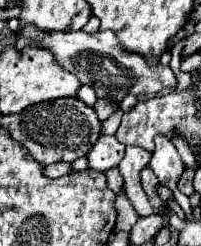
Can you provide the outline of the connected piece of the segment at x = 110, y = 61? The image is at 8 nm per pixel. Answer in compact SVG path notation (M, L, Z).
M27 24L21 28L21 36L27 36L29 40L37 42L41 48L49 50L57 58L57 64L61 68L75 74L79 80L83 80L83 84L93 86L97 96L115 100L115 104L121 104L123 96L127 96L127 94L155 96L159 92L165 92L167 88L177 86L177 78L173 76L171 68L149 66L143 56L127 52L119 44L119 40L115 38L113 32L95 32L95 34L87 34L83 30L39 32L39 28L31 28L31 24Z

